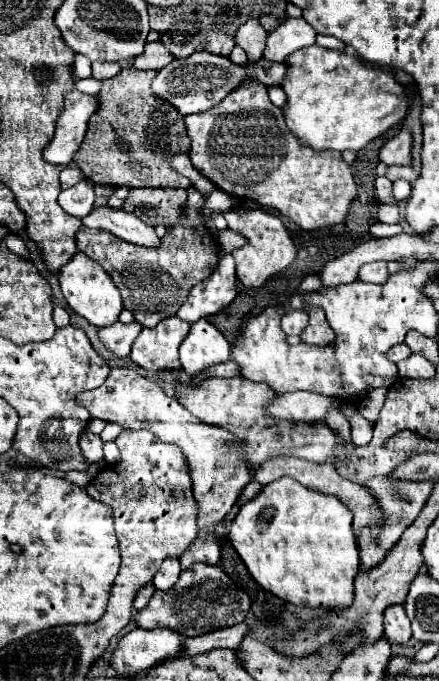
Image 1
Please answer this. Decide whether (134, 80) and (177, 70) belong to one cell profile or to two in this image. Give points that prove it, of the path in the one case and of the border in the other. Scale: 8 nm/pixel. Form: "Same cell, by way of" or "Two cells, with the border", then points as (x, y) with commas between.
Two cells, with the border (157, 72), (151, 84), (153, 94), (162, 97), (165, 102), (170, 102), (171, 106), (174, 106), (185, 116)

